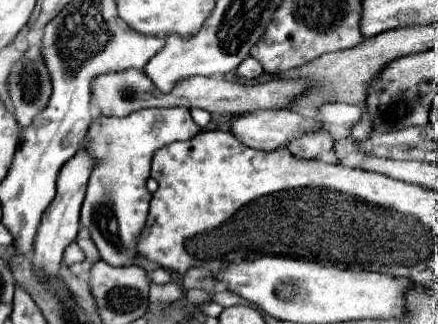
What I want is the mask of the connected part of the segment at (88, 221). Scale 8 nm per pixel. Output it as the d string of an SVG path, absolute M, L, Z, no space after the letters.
M145 108L125 118L99 116L87 132L89 152L99 158L95 166L87 196L81 208L81 224L91 230L91 238L101 258L111 266L131 266L137 258L137 240L145 228L151 192L145 182L149 180L151 158L157 148L177 140L189 140L199 132L189 110L185 108Z

